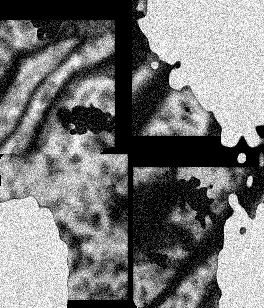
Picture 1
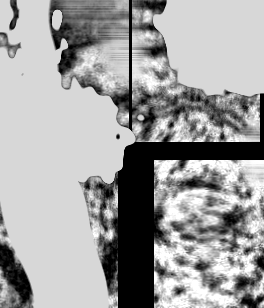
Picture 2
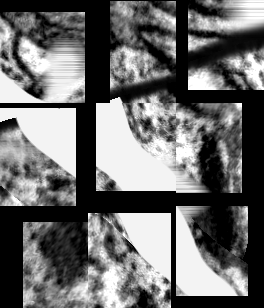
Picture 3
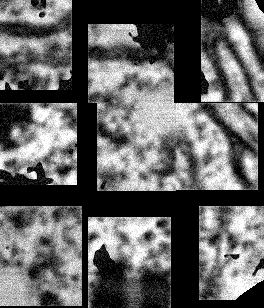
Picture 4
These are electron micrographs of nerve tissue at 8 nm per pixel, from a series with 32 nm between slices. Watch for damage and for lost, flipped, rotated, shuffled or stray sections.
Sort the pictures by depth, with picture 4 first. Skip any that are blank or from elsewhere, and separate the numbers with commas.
4, 1, 3, 2

